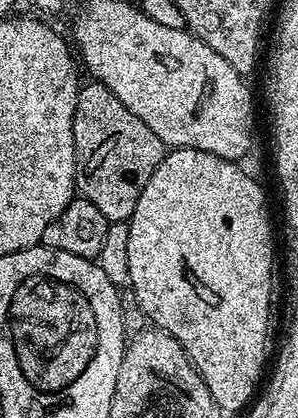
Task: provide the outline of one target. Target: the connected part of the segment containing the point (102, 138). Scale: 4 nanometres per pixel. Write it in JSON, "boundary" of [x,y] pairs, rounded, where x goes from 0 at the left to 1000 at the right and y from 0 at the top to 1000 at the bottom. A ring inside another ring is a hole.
{"boundary":[[[336,194],[272,201],[248,256],[248,361],[255,364],[255,447],[366,533],[440,529],[477,447],[544,390],[557,349],[436,256],[396,239]]]}

